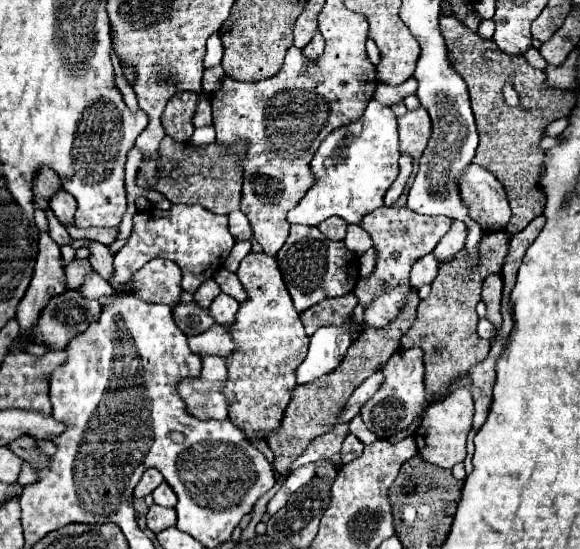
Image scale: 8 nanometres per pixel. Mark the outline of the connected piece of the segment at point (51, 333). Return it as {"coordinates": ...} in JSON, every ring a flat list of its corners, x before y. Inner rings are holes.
{"coordinates":[[66,291,58,299,50,299,40,323,34,327,34,339,52,351,66,349,76,335,84,333,100,317,100,311,98,301,82,297,80,291]]}

